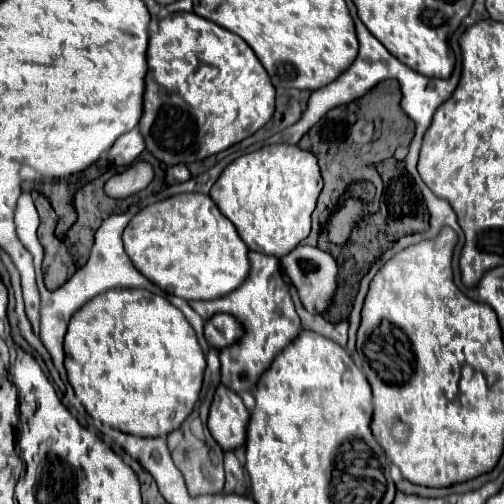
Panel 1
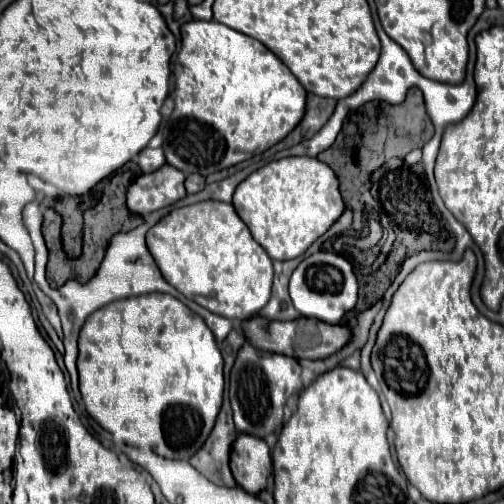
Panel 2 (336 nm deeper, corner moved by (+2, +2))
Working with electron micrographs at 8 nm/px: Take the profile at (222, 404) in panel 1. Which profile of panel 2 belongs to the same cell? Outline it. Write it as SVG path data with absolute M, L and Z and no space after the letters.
M237 436L237 442L231 450L231 470L237 484L257 496L267 488L267 478L273 474L273 462L269 454L269 446L261 438L253 436Z

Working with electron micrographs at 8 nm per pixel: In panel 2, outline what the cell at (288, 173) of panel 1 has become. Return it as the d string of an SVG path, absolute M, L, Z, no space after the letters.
M309 156L283 158L259 168L237 186L233 206L271 260L301 256L345 212L335 172L325 162Z

